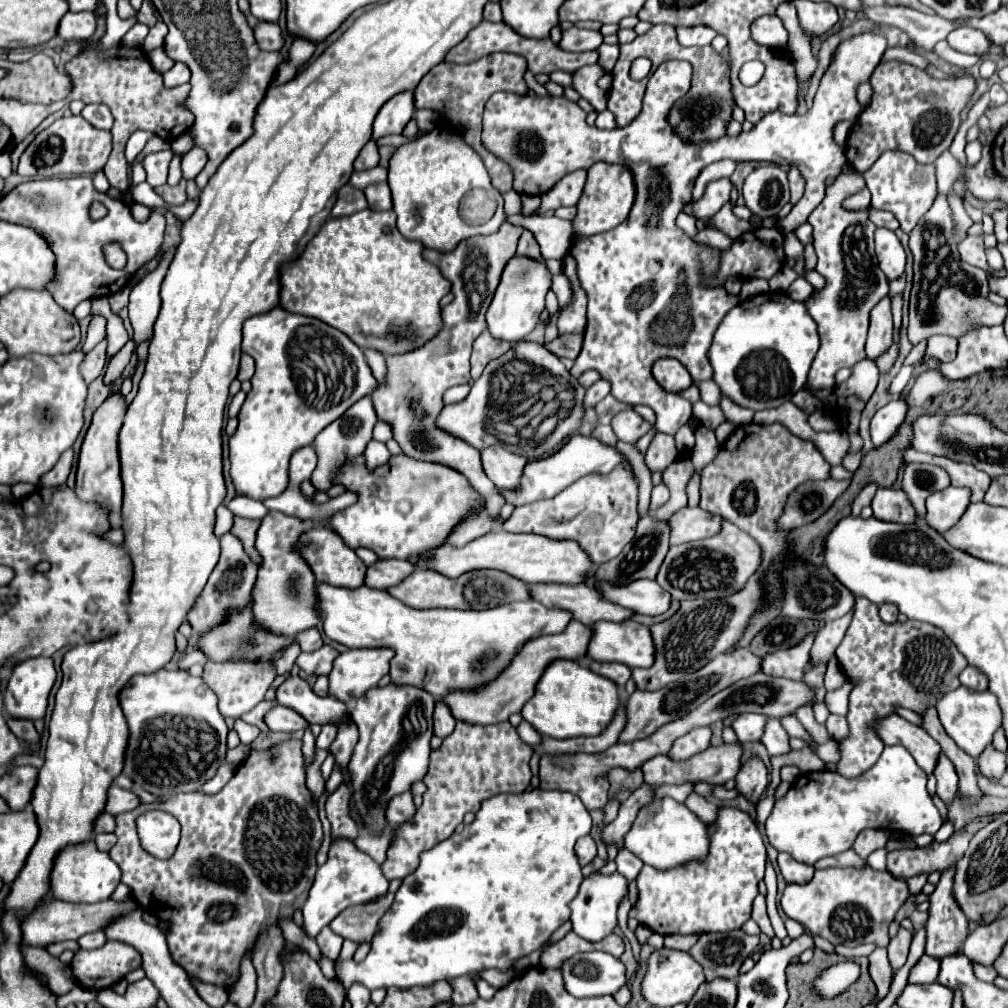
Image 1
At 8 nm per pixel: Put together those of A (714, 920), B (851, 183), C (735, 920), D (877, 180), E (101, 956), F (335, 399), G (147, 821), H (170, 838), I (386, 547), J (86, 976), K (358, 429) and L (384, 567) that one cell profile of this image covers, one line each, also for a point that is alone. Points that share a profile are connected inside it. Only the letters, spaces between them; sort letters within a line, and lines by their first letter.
A C
B
D
E J
F
G H
I
K
L

